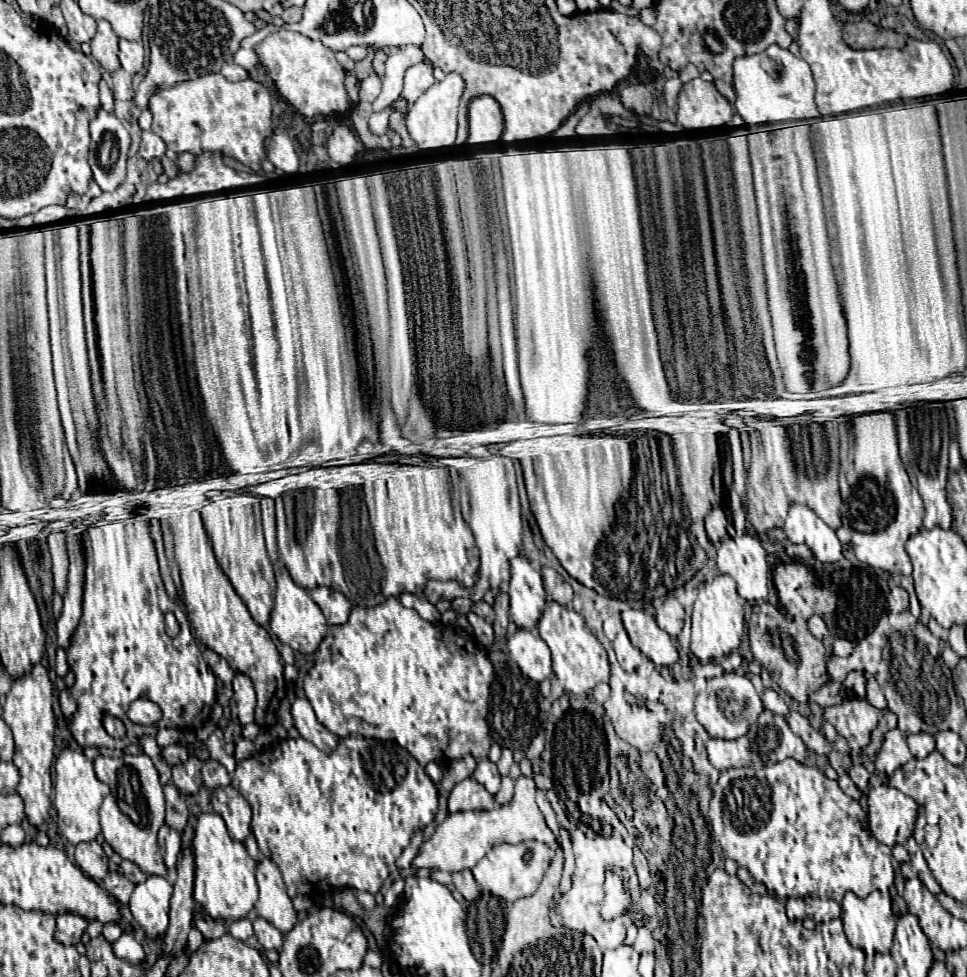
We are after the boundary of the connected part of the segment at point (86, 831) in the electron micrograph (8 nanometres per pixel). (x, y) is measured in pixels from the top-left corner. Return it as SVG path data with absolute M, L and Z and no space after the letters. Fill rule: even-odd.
M64 749L54 763L56 779L54 779L54 807L58 811L58 829L60 833L72 843L78 845L80 841L92 841L100 833L98 823L98 809L106 793L110 793L108 785L94 777L94 765L84 757L80 749Z

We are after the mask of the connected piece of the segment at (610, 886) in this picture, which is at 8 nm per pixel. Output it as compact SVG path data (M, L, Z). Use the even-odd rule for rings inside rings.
M606 873L604 891L606 891L604 903L602 903L602 917L604 919L614 919L616 915L622 915L622 913L628 913L632 919L640 919L640 915L636 915L630 909L632 899L628 893L624 893L622 881L614 873Z

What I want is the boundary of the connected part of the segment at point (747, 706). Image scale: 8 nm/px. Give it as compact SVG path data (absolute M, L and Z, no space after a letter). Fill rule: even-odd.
M724 673L722 677L714 677L708 681L708 689L696 695L694 701L696 719L702 723L702 727L708 731L710 737L716 739L738 739L746 735L748 727L756 721L756 717L762 713L762 701L754 689L754 685L736 673ZM734 699L734 701L732 701ZM734 703L734 711L728 711L728 705Z

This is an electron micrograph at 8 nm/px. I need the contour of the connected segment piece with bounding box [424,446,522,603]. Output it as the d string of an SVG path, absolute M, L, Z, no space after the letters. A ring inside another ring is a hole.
M486 446L471 449L471 454L459 458L439 458L440 465L450 471L454 487L460 487L462 515L472 529L476 547L480 551L480 567L478 579L472 587L464 587L458 581L428 581L424 595L430 603L438 603L438 599L456 599L470 597L472 601L480 601L484 593L492 586L500 586L502 581L510 579L510 559L522 553L522 517L520 517L520 501L513 461L499 454L491 454ZM460 481L468 481L463 489Z

